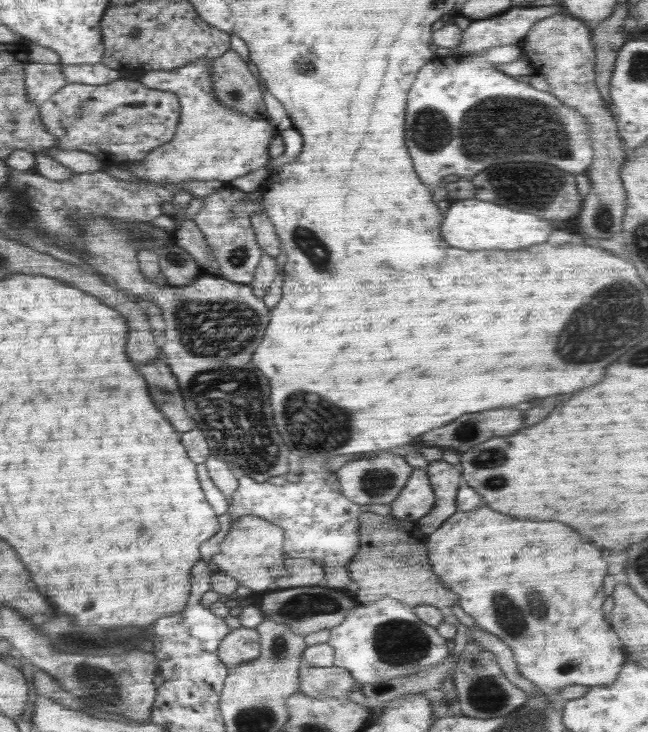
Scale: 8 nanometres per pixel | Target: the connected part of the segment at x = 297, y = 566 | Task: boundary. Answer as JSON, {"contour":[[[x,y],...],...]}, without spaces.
{"contour":[[[308,559],[288,560],[288,576],[274,580],[273,590],[298,588],[298,586],[319,585],[324,579],[325,570],[320,564],[310,562]]]}

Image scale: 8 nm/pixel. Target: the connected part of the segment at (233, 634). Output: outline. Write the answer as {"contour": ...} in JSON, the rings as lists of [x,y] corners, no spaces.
{"contour":[[[239,627],[230,630],[221,640],[217,653],[218,658],[231,670],[258,658],[260,651],[259,632],[252,627]]]}

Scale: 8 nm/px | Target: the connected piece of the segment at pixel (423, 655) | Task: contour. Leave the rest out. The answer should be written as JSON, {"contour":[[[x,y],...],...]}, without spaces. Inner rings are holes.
{"contour":[[[392,597],[374,602],[354,601],[356,607],[338,627],[330,629],[328,644],[335,652],[334,665],[350,671],[361,684],[384,682],[434,668],[448,656],[446,639],[413,614],[413,608]]]}

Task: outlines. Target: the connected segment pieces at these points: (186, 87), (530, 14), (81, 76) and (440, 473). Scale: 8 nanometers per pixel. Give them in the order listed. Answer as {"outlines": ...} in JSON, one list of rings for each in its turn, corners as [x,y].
{"outlines":[[[[196,60],[177,70],[152,71],[145,73],[139,78],[139,82],[147,88],[174,92],[180,102],[180,122],[176,128],[173,140],[167,144],[152,149],[144,159],[135,163],[124,163],[120,165],[126,168],[136,178],[148,180],[150,183],[160,184],[182,184],[186,180],[222,180],[230,182],[239,176],[244,176],[258,168],[265,168],[271,158],[268,155],[270,141],[279,134],[271,128],[266,118],[252,118],[236,112],[236,108],[226,108],[214,97],[212,91],[210,60]]],[[[562,5],[516,7],[494,17],[471,21],[462,32],[460,51],[482,52],[488,48],[520,42],[532,25],[543,18],[566,13]]],[[[104,64],[62,65],[69,84],[104,85],[122,78],[122,74]]],[[[444,460],[429,462],[426,472],[434,492],[434,507],[417,522],[418,528],[425,535],[429,535],[447,518],[458,512],[456,500],[462,478],[459,466]]]]}

